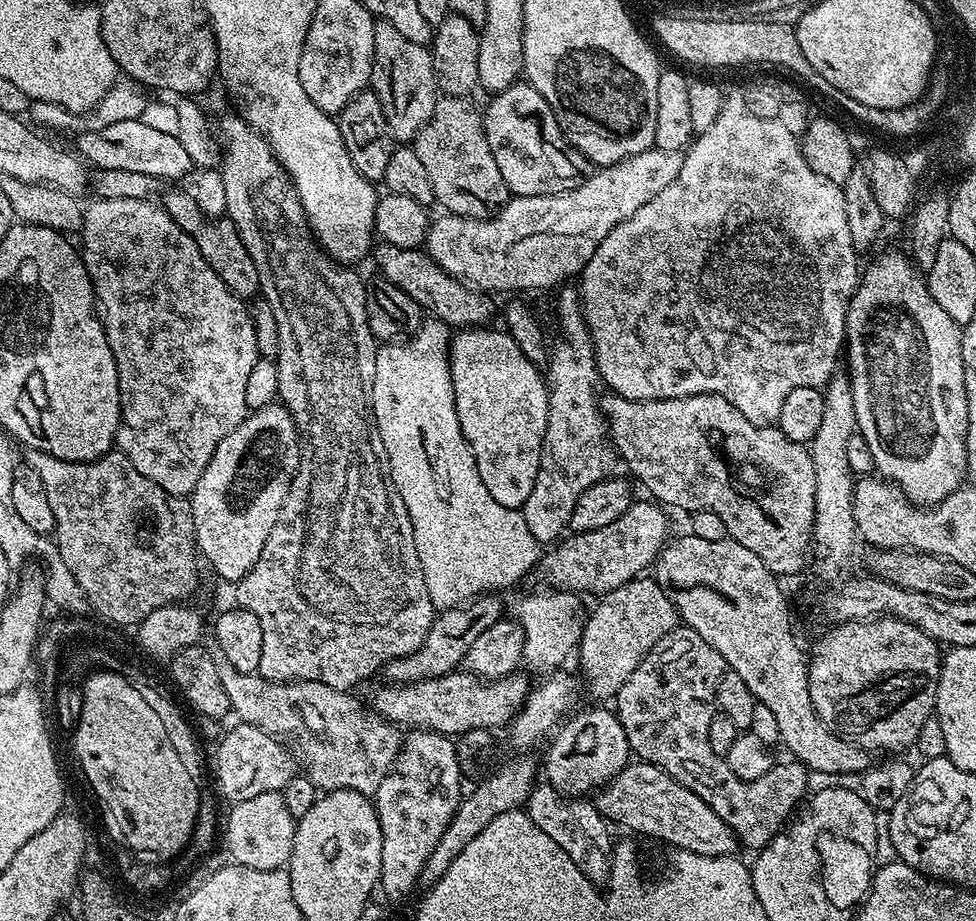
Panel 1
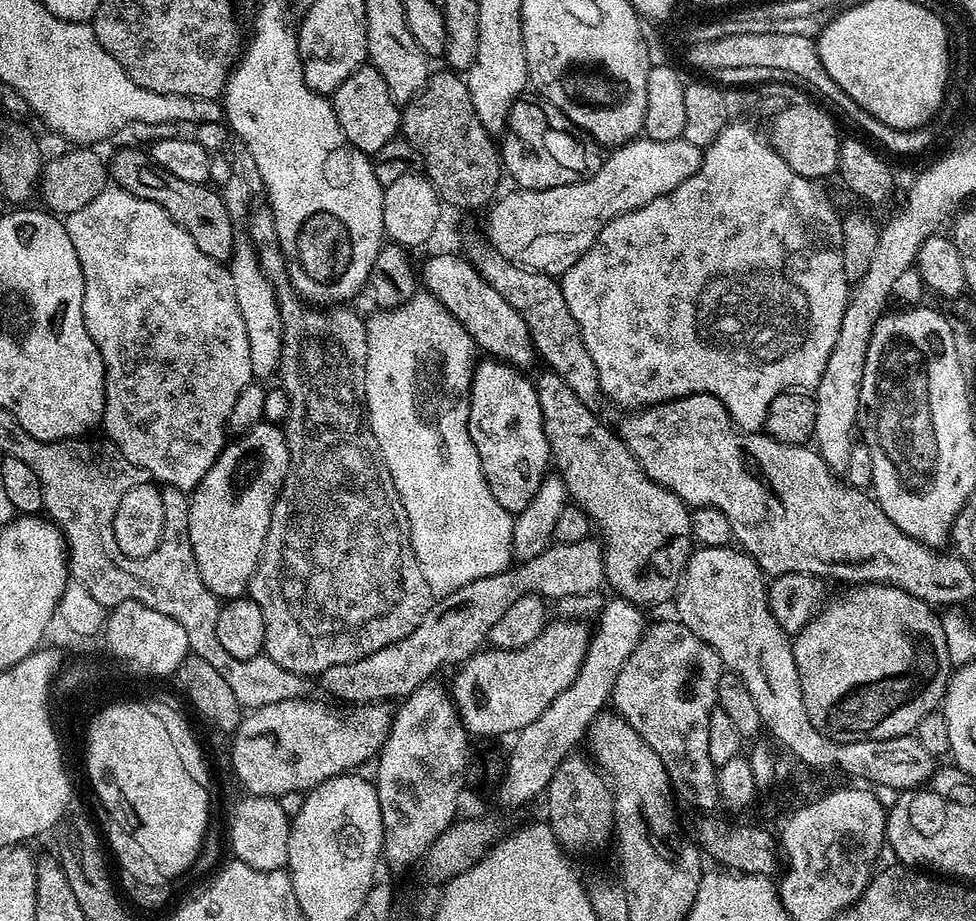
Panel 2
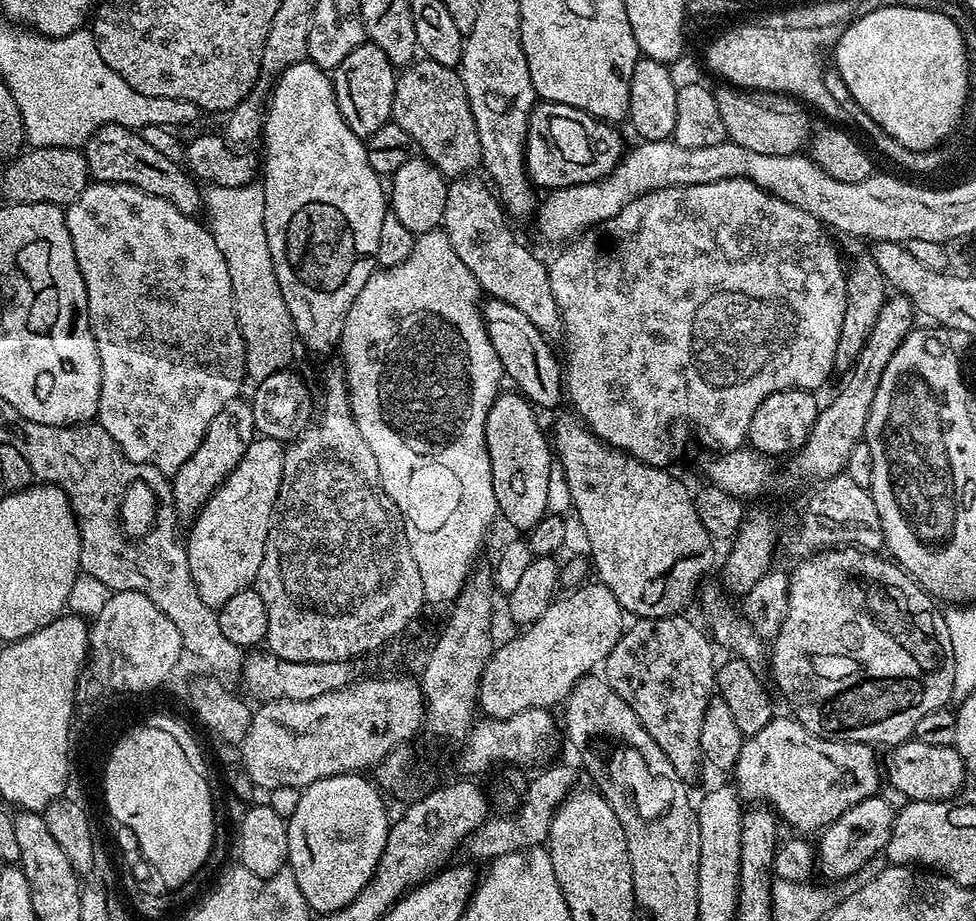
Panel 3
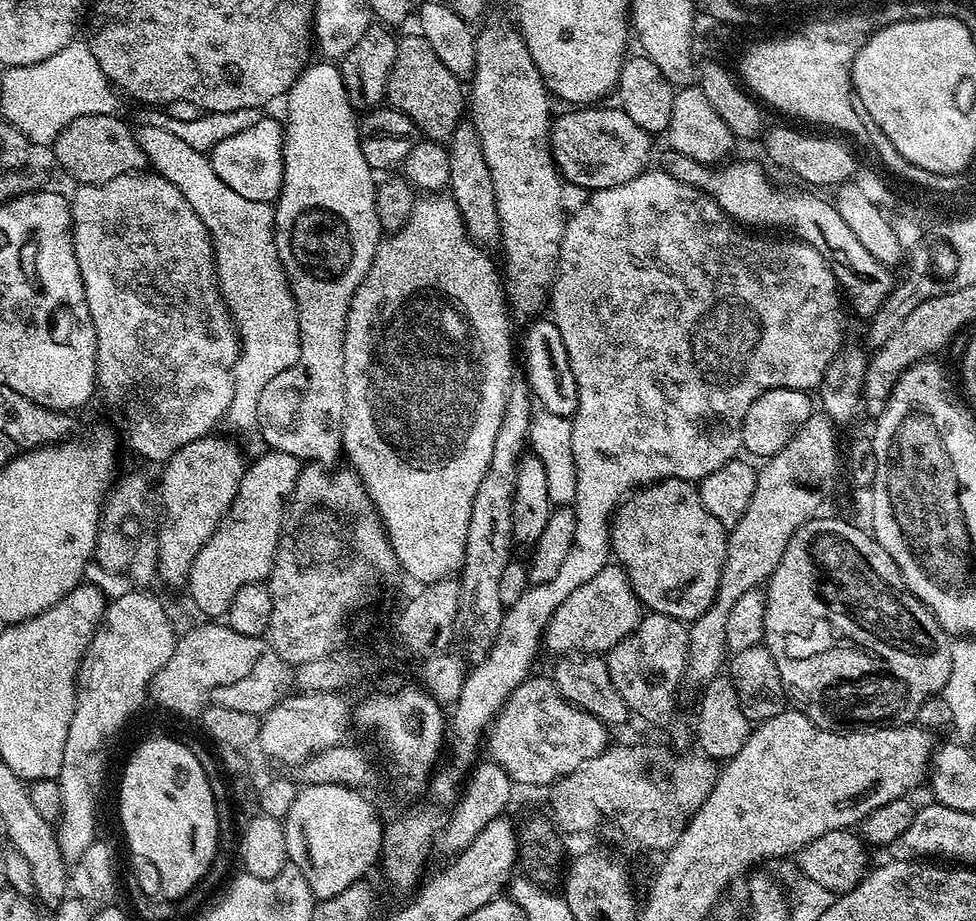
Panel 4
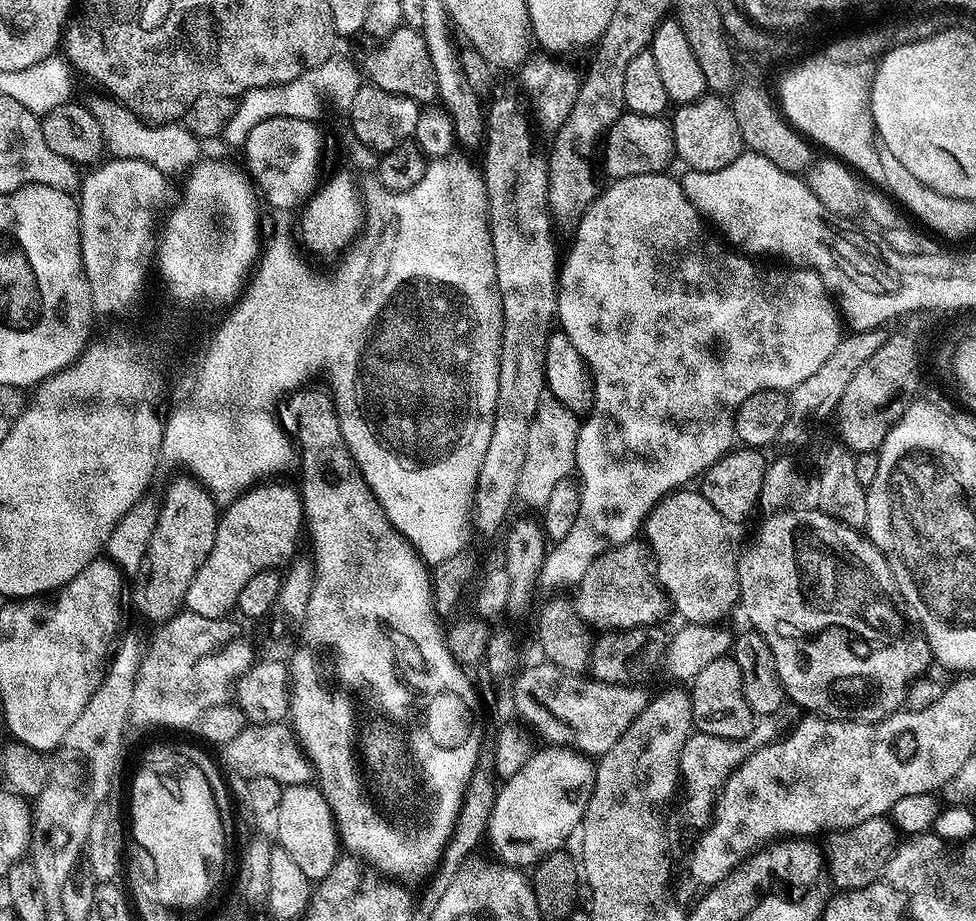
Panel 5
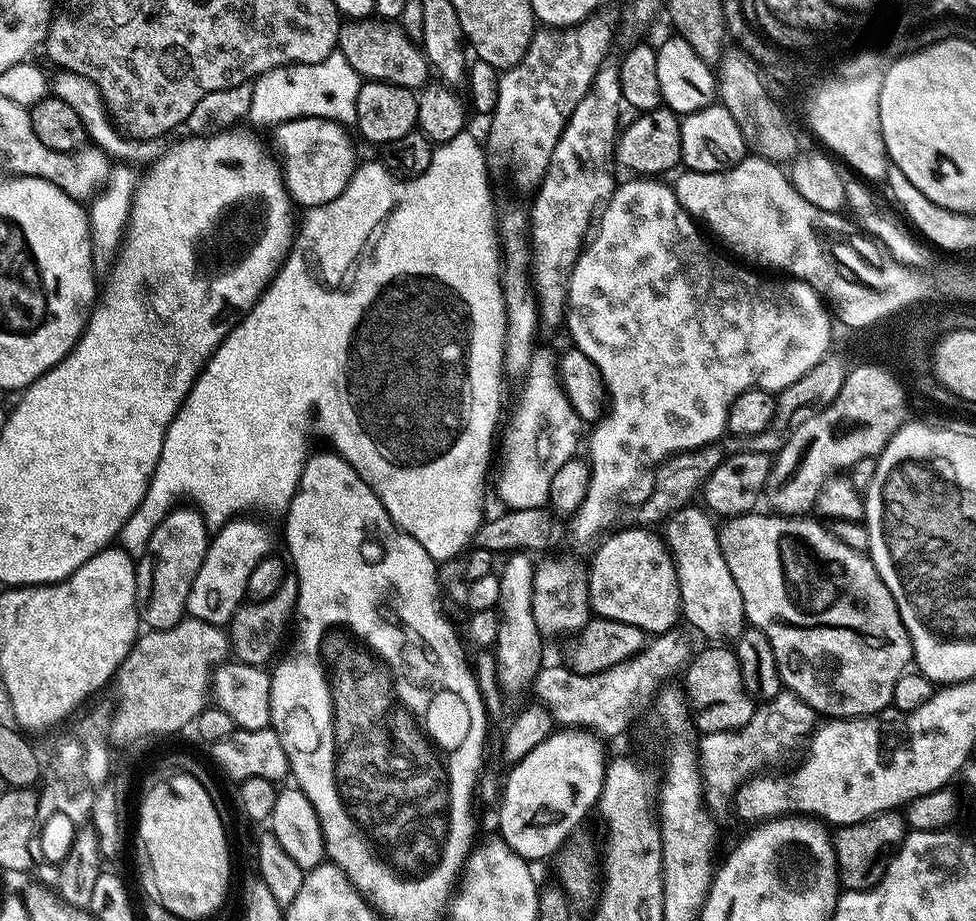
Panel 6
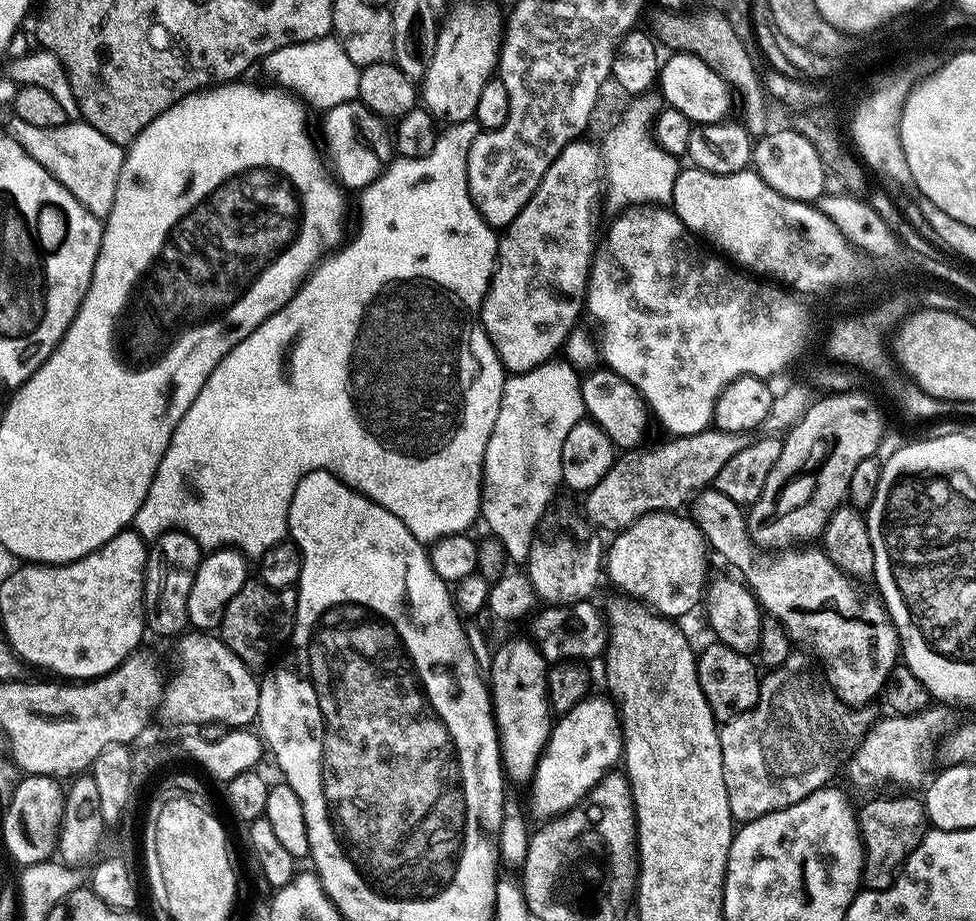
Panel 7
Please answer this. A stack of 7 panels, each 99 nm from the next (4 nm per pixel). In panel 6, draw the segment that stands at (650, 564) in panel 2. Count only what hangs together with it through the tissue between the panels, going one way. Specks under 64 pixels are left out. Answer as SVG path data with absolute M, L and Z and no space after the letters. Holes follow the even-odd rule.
M697 506L681 508L666 524L668 530L664 532L666 543L673 552L673 560L676 563L676 574L679 578L681 611L685 621L688 620L702 635L712 639L712 642L734 642L743 634L747 627L745 616L745 602L730 568L722 555L719 529L710 520L711 515L705 509Z

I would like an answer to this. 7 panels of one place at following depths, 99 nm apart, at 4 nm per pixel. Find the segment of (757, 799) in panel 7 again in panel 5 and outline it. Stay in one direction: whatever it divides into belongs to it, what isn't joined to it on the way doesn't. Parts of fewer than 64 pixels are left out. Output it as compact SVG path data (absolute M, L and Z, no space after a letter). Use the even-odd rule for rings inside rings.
M783 715L761 716L753 723L750 734L744 740L727 740L714 738L714 734L693 731L686 738L680 751L680 777L684 796L684 816L696 827L703 829L709 823L712 805L716 803L716 796L720 787L728 780L728 775L749 756L764 744L770 744L785 731ZM784 728L784 729L783 729ZM781 731L781 732L780 732Z

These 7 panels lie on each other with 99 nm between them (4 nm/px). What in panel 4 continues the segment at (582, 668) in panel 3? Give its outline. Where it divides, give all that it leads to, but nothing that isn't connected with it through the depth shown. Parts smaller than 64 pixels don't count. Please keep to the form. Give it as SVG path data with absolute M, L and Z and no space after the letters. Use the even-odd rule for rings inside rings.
M609 566L598 570L590 582L578 586L550 618L544 632L543 647L556 654L572 654L577 648L580 654L606 654L622 638L626 638L639 626L642 605L632 589L628 576L620 566Z

